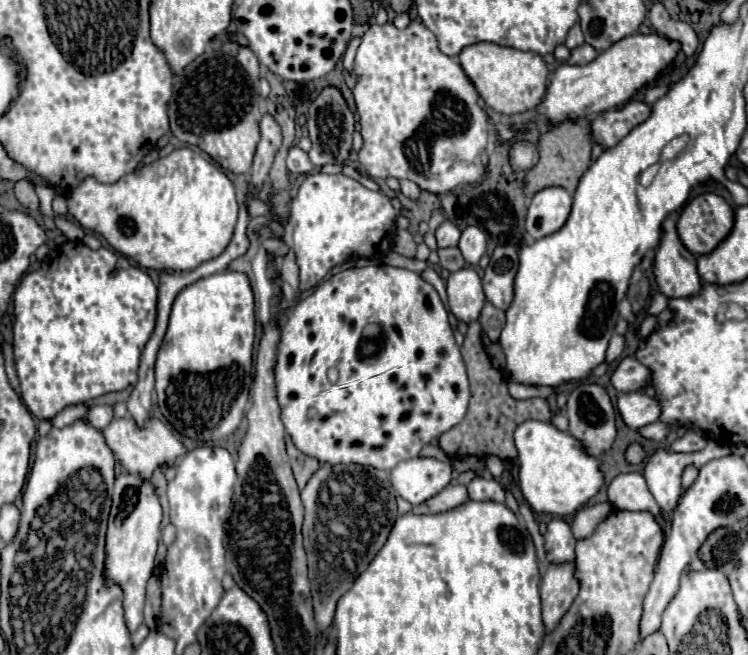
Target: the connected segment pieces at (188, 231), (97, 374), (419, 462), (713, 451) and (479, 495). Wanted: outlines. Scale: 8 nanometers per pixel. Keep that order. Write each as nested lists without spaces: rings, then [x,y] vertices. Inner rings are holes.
[[[183,147],[142,166],[136,172],[124,174],[114,184],[102,184],[94,178],[86,178],[68,196],[68,212],[82,228],[102,234],[114,250],[132,258],[142,268],[190,272],[202,262],[220,256],[228,246],[236,226],[238,200],[232,182],[208,155],[198,147]]]
[[[68,240],[50,250],[48,256],[50,258],[40,270],[24,274],[14,292],[14,360],[20,380],[20,396],[38,420],[50,420],[70,404],[124,390],[138,380],[134,376],[138,376],[142,348],[156,324],[158,298],[158,288],[152,278],[136,266],[112,276],[116,254],[108,248],[90,250],[82,242]]]
[[[416,456],[400,462],[400,466],[390,472],[390,480],[398,496],[408,500],[412,506],[418,506],[450,484],[452,468],[448,462]]]
[[[710,440],[704,450],[694,454],[676,454],[670,450],[658,450],[650,460],[646,460],[646,466],[644,466],[644,478],[646,478],[648,490],[652,492],[652,496],[656,498],[658,506],[664,512],[672,512],[682,496],[682,486],[680,486],[682,470],[688,464],[694,464],[696,468],[700,468],[702,464],[728,454],[732,454],[732,450],[714,440]]]
[[[476,476],[476,478],[466,486],[466,490],[468,490],[468,498],[470,498],[470,500],[494,500],[494,502],[504,502],[504,490],[502,490],[502,486],[500,486],[494,478],[486,480],[486,478]]]

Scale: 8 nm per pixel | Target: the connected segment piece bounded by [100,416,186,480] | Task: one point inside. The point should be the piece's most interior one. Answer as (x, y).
(139, 451)

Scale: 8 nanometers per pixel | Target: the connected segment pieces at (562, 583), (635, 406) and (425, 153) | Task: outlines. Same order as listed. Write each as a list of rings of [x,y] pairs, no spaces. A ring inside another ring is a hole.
[[[562,562],[562,564],[548,564],[542,576],[540,584],[542,618],[548,632],[552,632],[552,626],[560,622],[560,618],[566,614],[568,606],[574,602],[578,594],[580,584],[574,572],[576,572],[574,562]]]
[[[644,392],[620,394],[616,406],[624,424],[632,430],[638,430],[660,418],[660,404],[656,402],[656,398],[646,396]]]
[[[386,22],[382,26],[372,24],[368,28],[368,32],[362,36],[362,42],[360,42],[358,50],[356,50],[354,74],[358,76],[358,82],[354,86],[354,100],[356,100],[356,112],[360,116],[360,134],[362,134],[362,140],[364,140],[362,150],[358,152],[358,162],[364,166],[364,170],[368,172],[370,178],[374,178],[374,180],[382,178],[384,180],[388,176],[394,176],[398,180],[412,180],[412,182],[416,182],[420,186],[420,190],[426,190],[430,194],[448,194],[450,190],[458,188],[460,184],[478,186],[478,184],[482,184],[486,180],[486,176],[488,176],[488,156],[486,156],[486,146],[488,146],[488,116],[478,106],[476,88],[472,86],[468,76],[464,74],[462,66],[454,58],[450,58],[444,52],[440,52],[436,36],[422,22],[410,22],[410,26],[404,28],[404,30],[398,30],[390,22]]]

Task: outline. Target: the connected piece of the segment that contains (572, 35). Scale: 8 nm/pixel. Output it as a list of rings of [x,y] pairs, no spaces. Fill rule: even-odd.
[[[574,24],[574,26],[570,28],[570,32],[568,32],[564,44],[566,44],[570,50],[584,44],[584,36],[582,36],[582,30],[580,30],[580,24]]]

